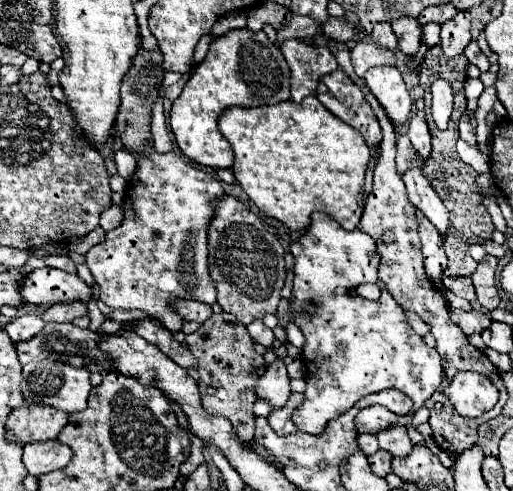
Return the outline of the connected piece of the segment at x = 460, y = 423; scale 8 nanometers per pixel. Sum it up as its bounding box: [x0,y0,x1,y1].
[425,393,481,459]

